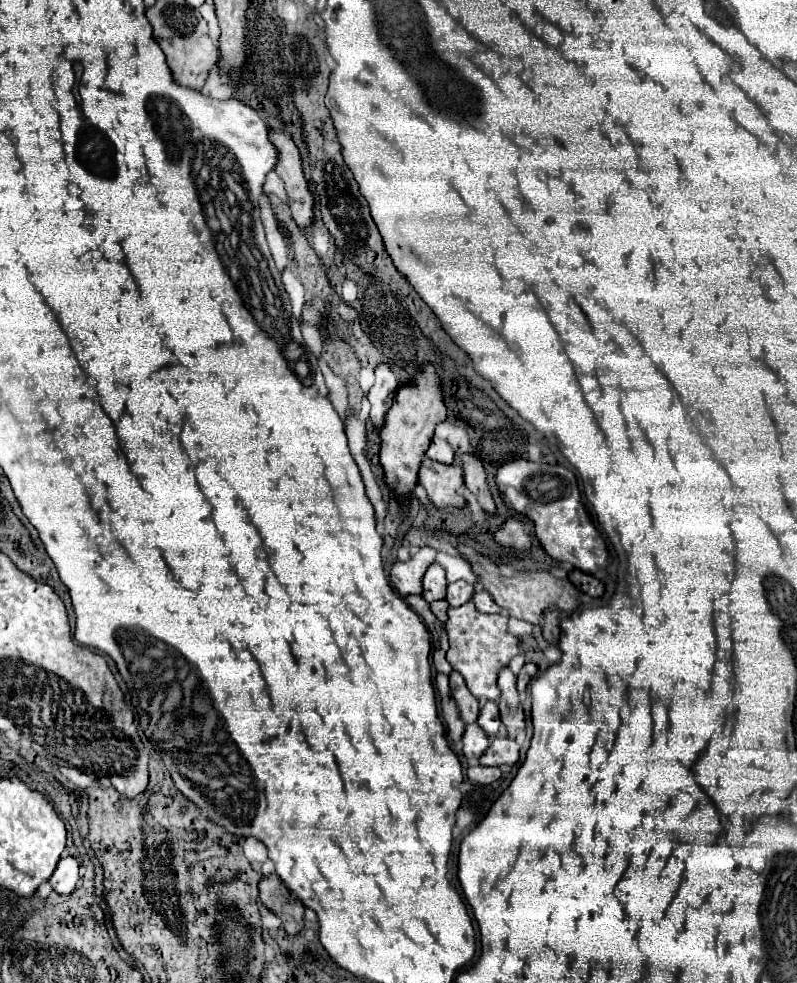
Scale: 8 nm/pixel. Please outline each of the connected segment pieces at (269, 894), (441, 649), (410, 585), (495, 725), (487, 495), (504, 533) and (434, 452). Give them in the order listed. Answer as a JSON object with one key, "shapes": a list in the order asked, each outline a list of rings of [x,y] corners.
{"shapes":[[[[277,873],[265,875],[259,881],[259,899],[283,921],[283,929],[289,935],[295,935],[303,929],[305,907],[301,901],[279,881]]],[[[433,643],[433,665],[435,665],[435,669],[439,671],[439,673],[451,673],[451,665],[447,663],[447,659],[445,659],[445,653],[447,653],[447,649],[449,649],[449,645],[435,645]]],[[[423,545],[423,547],[419,547],[419,551],[415,551],[411,555],[409,561],[395,561],[393,563],[389,577],[401,597],[407,597],[411,593],[417,593],[417,595],[421,593],[423,573],[435,561],[435,555],[437,555],[437,551],[433,547]]],[[[487,701],[487,703],[481,707],[481,713],[479,713],[479,717],[477,717],[477,723],[485,729],[487,735],[495,735],[495,733],[497,733],[497,729],[501,727],[497,701]]],[[[461,453],[461,455],[455,455],[455,459],[461,459],[463,463],[463,479],[467,489],[477,497],[479,505],[487,513],[495,513],[495,503],[487,485],[487,473],[481,459],[475,453]]],[[[509,515],[493,531],[493,539],[501,547],[511,547],[511,549],[517,549],[519,553],[529,553],[531,541],[533,541],[533,525],[529,523],[527,517]]],[[[433,437],[429,449],[427,449],[427,457],[433,461],[441,461],[445,465],[453,463],[453,447],[447,441],[441,441],[437,437]]]]}

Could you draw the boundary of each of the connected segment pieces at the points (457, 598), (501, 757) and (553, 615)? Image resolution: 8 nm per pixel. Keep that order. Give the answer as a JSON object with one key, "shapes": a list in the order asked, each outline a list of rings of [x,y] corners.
{"shapes":[[[[455,581],[455,583],[449,583],[447,585],[447,595],[445,595],[445,601],[451,605],[451,607],[459,607],[463,603],[467,603],[473,595],[473,585],[467,583],[467,581]]],[[[505,737],[505,739],[495,739],[489,749],[481,755],[479,763],[487,767],[499,767],[499,765],[515,765],[519,759],[519,745]]],[[[549,609],[543,615],[543,637],[551,643],[557,645],[559,637],[561,637],[561,627],[559,627],[559,611],[557,609]]]]}

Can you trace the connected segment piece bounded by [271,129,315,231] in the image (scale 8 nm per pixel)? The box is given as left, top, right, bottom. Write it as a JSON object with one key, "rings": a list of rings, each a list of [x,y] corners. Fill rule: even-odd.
{"rings":[[[271,129],[271,141],[279,149],[279,161],[275,165],[277,175],[283,179],[287,195],[289,195],[289,207],[293,213],[295,223],[299,225],[301,231],[313,225],[313,207],[315,199],[309,189],[309,181],[303,173],[303,161],[297,145],[293,143],[291,137],[277,133]]]}

